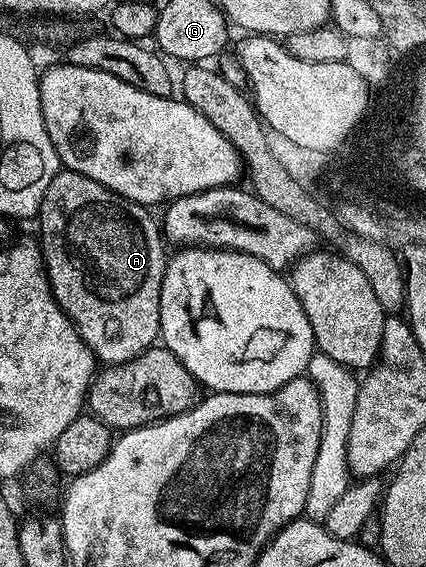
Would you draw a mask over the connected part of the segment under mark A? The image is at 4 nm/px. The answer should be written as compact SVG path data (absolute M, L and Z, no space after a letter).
M67 168L58 170L55 178L51 179L51 184L47 187L47 193L43 197L43 203L40 204L37 216L37 223L41 227L39 244L41 258L45 260L45 278L49 281L49 289L53 292L53 297L59 303L59 307L73 320L73 326L79 331L85 346L93 352L94 358L98 362L103 361L101 363L106 366L125 364L137 356L143 355L148 349L158 344L161 335L159 299L163 291L167 252L165 253L166 242L163 240L162 230L159 228L158 222L156 225L150 213L152 212L146 206L138 204L137 201L129 200L117 192L112 192L109 188L103 187L101 183L95 182L95 179L90 179Z

